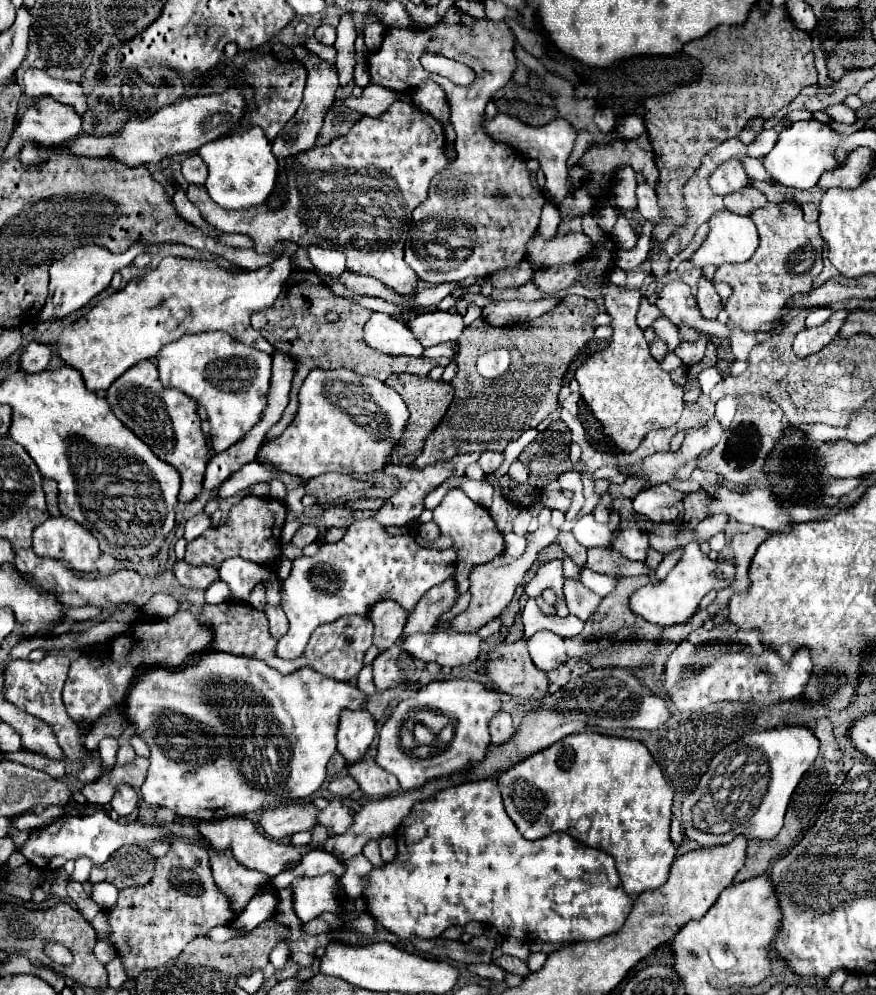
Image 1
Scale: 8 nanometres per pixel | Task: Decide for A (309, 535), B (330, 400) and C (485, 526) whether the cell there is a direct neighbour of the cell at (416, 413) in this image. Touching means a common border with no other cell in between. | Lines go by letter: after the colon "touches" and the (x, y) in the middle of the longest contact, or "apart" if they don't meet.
A: apart
B: touches (407, 419)
C: apart

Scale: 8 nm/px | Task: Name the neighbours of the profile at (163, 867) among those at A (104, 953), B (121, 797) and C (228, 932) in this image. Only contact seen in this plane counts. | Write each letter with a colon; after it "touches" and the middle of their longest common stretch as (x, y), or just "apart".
A: touches (111, 946)
B: apart
C: touches (216, 926)

